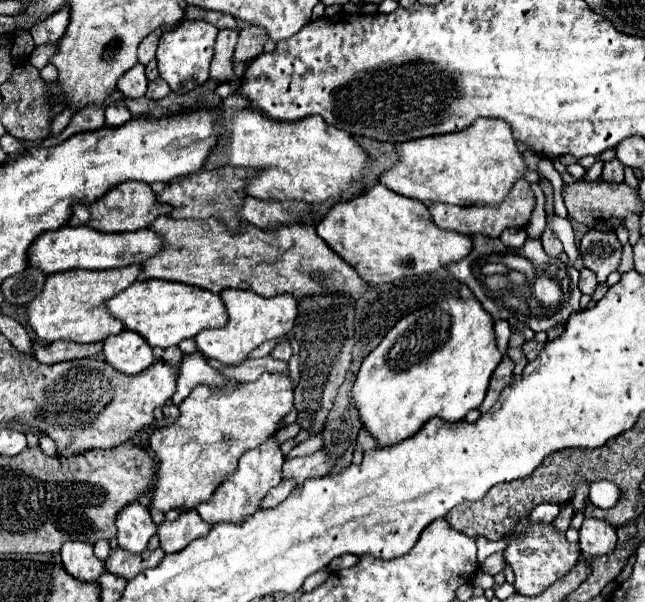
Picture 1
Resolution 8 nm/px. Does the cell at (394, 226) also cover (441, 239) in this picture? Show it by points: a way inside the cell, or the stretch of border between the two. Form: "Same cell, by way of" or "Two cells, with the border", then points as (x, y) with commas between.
Same cell, by way of (397, 231)

